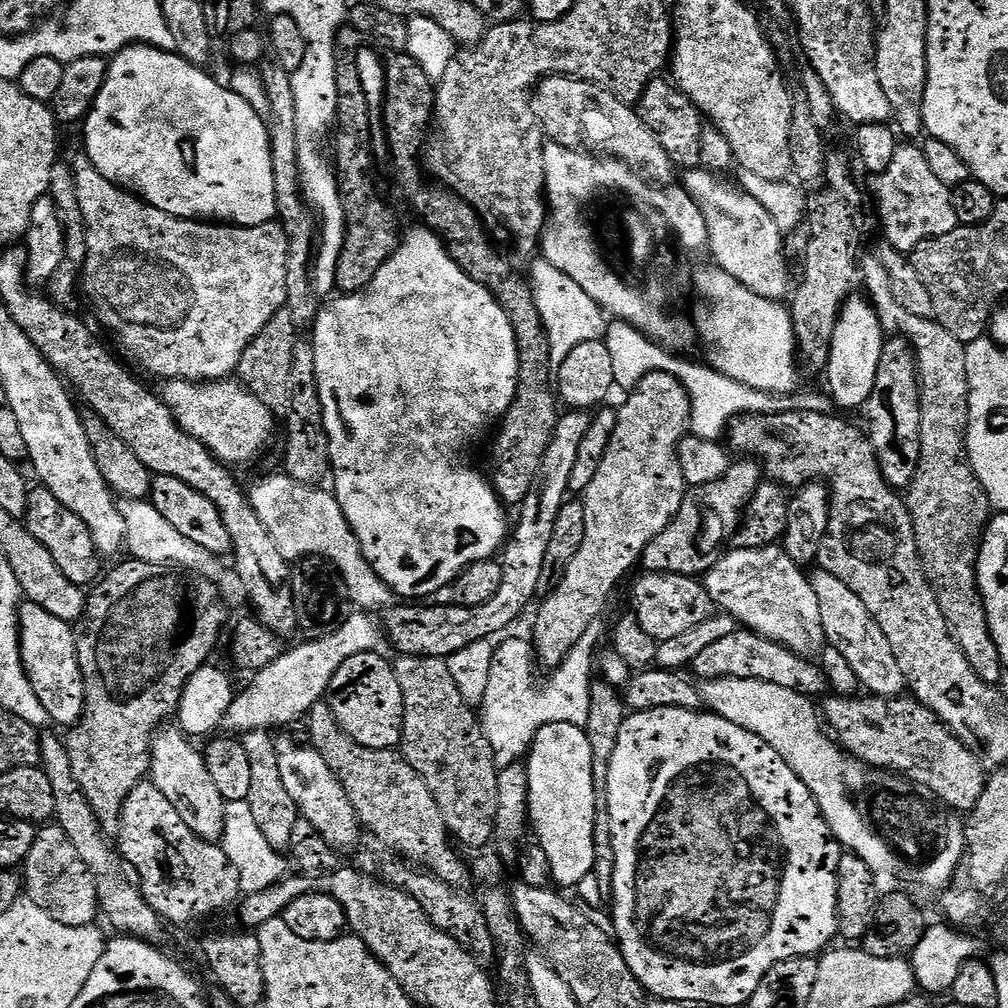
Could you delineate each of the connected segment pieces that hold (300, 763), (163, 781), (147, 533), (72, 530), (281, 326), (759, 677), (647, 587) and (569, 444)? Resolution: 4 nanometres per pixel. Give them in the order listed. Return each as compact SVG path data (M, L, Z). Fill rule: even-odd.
M288 734L277 735L275 742L282 783L290 798L294 798L302 819L310 822L310 826L314 826L314 830L318 830L318 834L322 834L322 838L326 838L332 848L343 850L354 847L360 840L362 825L342 782L334 774L334 770L326 766L326 758L322 758L322 754L318 754L318 750L309 745L294 743Z
M161 727L152 746L151 783L156 784L158 790L162 790L162 794L166 794L166 798L170 798L170 804L174 806L174 810L178 810L182 822L186 822L186 826L190 826L190 830L194 830L194 834L198 834L203 840L219 841L223 837L226 826L227 806L222 798L222 793L218 791L215 782L210 778L210 770L206 770L203 751L199 747L195 748L192 745L195 743L185 736L179 727L168 727Z
M130 500L122 508L124 518L128 522L128 539L126 541L127 551L131 559L150 562L151 564L170 564L173 568L182 568L199 573L202 578L215 581L220 587L221 593L229 601L236 600L245 595L244 583L240 581L235 571L223 568L221 557L216 556L210 550L190 542L158 514L158 510L148 500Z
M36 486L29 491L26 523L30 534L34 534L34 538L38 538L38 542L42 542L42 546L50 550L50 554L54 554L54 562L58 562L58 568L62 570L62 574L66 574L66 578L70 578L70 582L92 586L99 581L102 575L102 557L96 551L96 543L86 522L82 522L82 518L78 518L74 510L62 506L62 502L54 498L51 490Z
M287 306L280 308L266 326L246 346L240 359L238 379L247 386L273 414L287 413L290 402L290 370L294 366L294 346L298 339L298 329Z
M737 630L719 642L713 642L708 649L702 650L702 654L698 654L698 658L694 658L690 668L700 675L701 681L754 678L758 682L774 682L774 686L786 686L786 690L801 692L809 698L816 698L820 691L828 688L827 678L815 659L794 654L786 646L747 630Z
M644 572L632 588L631 611L642 622L642 628L650 638L669 640L685 630L691 630L706 618L714 615L714 605L710 594L697 577L670 574L669 572Z
M568 410L565 413L565 416L563 413L557 419L550 446L546 446L546 454L542 454L542 462L538 465L538 474L534 474L534 486L530 486L530 494L526 494L518 506L520 517L517 520L515 517L511 525L506 551L502 556L504 581L502 586L498 586L498 594L494 594L490 602L482 602L482 606L473 608L439 602L400 602L389 607L383 613L382 627L387 639L392 639L397 653L441 658L453 656L458 654L458 650L466 650L466 646L471 646L473 642L492 640L507 633L507 628L527 610L528 603L537 599L546 546L550 546L550 537L558 523L558 510L562 510L564 501L569 499L570 473L578 463L578 450L582 450L582 438L586 438L586 430L590 430L593 417L593 413L588 410Z

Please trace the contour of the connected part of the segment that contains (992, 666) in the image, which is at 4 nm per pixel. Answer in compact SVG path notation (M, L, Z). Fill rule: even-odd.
M872 254L872 256L867 256L863 257L862 263L858 268L859 275L862 277L862 288L863 284L865 288L863 291L866 293L868 300L871 301L874 311L877 312L885 333L899 334L905 340L910 341L913 350L916 352L916 369L920 375L920 457L918 458L918 470L914 474L911 486L906 490L906 503L908 505L908 513L912 519L912 525L914 526L920 561L924 567L926 578L938 598L938 606L942 606L942 618L946 618L946 626L951 630L958 650L962 650L962 654L966 654L966 662L970 662L971 668L974 669L974 674L978 674L978 678L982 678L982 682L999 685L1001 683L1000 679L1003 678L1004 672L1006 672L1006 665L998 654L998 646L994 646L994 638L990 634L990 622L986 618L986 610L984 609L984 599L976 581L976 559L980 557L980 541L984 539L984 529L987 528L994 509L992 503L986 498L986 490L982 490L982 482L978 482L968 457L968 395L970 394L970 386L968 385L968 375L966 374L966 346L958 338L954 338L954 334L950 334L950 330L943 328L935 318L931 320L918 318L914 314L910 314L910 310L905 310L894 296L894 289L890 286L890 274L886 274L886 266L882 266L879 255Z

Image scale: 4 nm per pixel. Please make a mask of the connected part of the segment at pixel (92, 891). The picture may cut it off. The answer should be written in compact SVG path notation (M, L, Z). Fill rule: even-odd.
M44 826L37 831L34 846L30 846L30 854L26 854L22 865L22 879L27 899L46 910L50 918L66 926L90 926L97 923L101 910L96 880L90 874L86 862L82 862L74 842L66 838L59 826Z

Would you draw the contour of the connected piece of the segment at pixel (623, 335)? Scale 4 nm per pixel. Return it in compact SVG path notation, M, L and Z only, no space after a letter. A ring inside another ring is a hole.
M624 320L609 323L608 331L603 337L606 350L610 350L610 359L614 369L614 385L617 389L631 390L638 386L646 374L654 372L669 372L682 382L688 392L692 407L691 435L707 440L720 440L725 435L728 423L735 416L744 416L748 412L788 412L788 404L792 400L780 400L775 392L763 392L726 374L716 371L707 363L695 364L692 360L679 360L679 355L673 354L665 345L649 340L638 328L633 328Z

